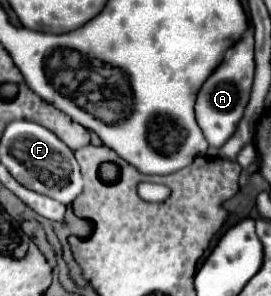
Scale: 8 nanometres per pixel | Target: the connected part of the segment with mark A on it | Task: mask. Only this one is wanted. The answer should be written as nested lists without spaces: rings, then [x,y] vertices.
[[[250,25],[248,35],[226,55],[226,59],[220,63],[220,67],[208,77],[208,81],[202,85],[196,101],[196,121],[210,143],[210,147],[222,147],[236,131],[244,109],[250,101],[252,91],[252,79],[254,79],[254,31]]]

